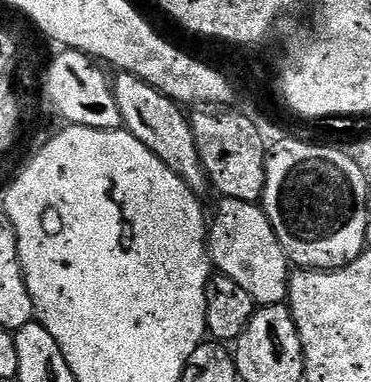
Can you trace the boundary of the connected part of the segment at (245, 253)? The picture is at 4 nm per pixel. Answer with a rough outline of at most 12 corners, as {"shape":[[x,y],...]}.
{"shape":[[217,201],[210,263],[255,305],[288,296],[292,268],[265,212]]}

